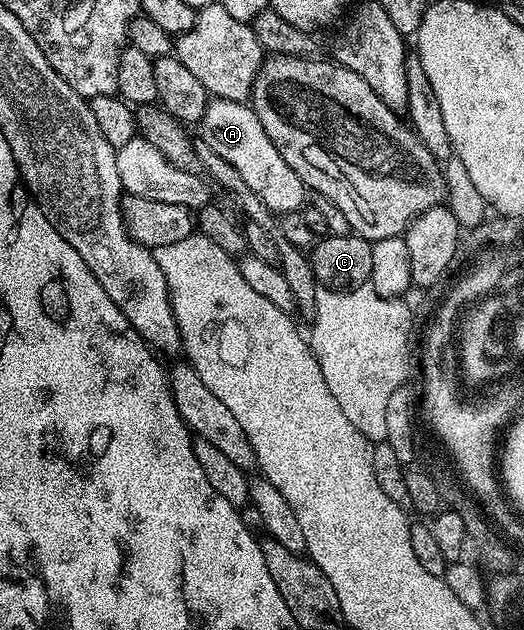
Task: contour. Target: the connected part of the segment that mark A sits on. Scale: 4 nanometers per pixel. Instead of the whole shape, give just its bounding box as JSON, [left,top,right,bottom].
[201,98,309,216]

